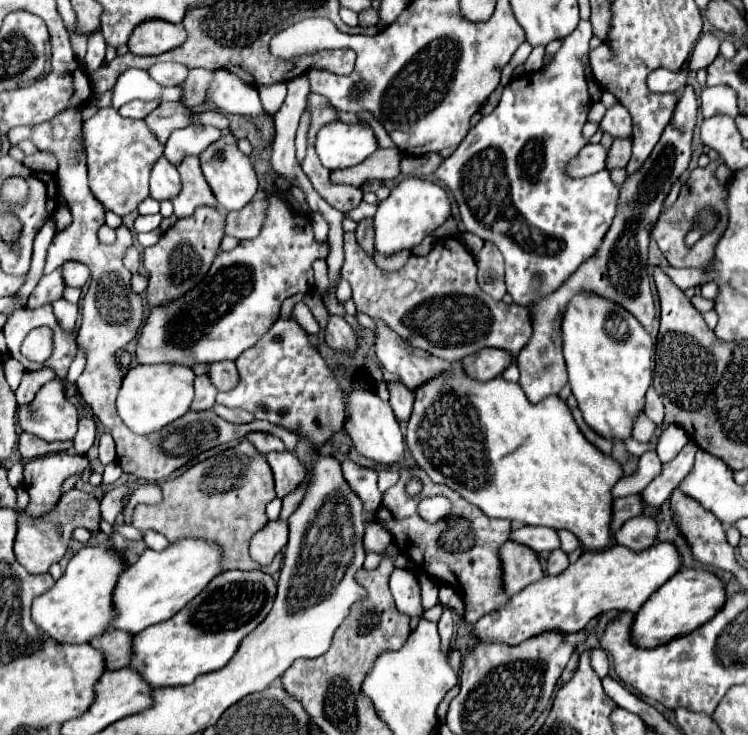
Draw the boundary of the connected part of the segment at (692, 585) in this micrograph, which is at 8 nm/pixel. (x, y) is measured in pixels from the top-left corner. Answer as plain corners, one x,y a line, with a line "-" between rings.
683,569
661,585
635,613
631,625
631,643
641,649
655,649
675,637
687,635
707,623
725,603
725,585
719,577
703,569

